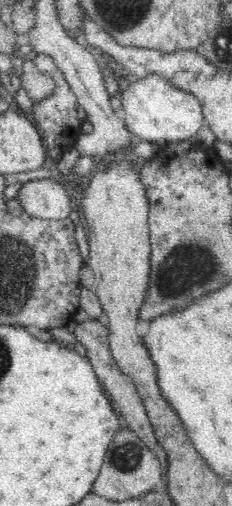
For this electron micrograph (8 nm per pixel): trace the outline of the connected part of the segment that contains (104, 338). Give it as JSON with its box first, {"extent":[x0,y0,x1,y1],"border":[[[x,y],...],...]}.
{"extent":[73,319,168,481],"border":[[[94,319],[93,321],[85,321],[76,325],[73,333],[76,339],[86,347],[86,358],[93,365],[94,373],[98,377],[98,381],[104,387],[104,392],[109,396],[110,399],[116,402],[116,406],[120,408],[120,414],[124,416],[124,420],[127,422],[127,426],[131,432],[134,432],[136,436],[142,438],[148,448],[152,449],[161,462],[161,470],[163,473],[163,481],[165,480],[166,468],[168,468],[168,454],[162,448],[162,445],[156,440],[156,433],[152,429],[150,419],[146,415],[146,407],[142,403],[142,399],[136,390],[134,381],[128,376],[121,373],[120,368],[116,365],[116,361],[111,353],[109,345],[109,329],[108,326],[104,325],[100,320]]]}

